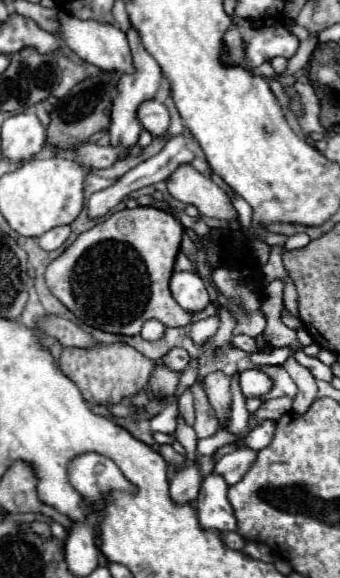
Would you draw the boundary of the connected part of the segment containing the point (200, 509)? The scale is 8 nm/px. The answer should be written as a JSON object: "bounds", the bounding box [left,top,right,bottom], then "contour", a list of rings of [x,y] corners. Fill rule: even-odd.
{"bounds":[196,473,236,533],"contour":[[[210,473],[200,487],[200,495],[196,499],[198,523],[202,529],[214,529],[220,533],[236,531],[236,519],[232,505],[226,497],[228,485],[220,475]]]}

